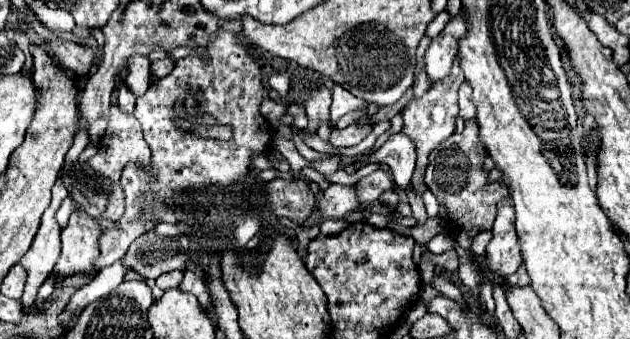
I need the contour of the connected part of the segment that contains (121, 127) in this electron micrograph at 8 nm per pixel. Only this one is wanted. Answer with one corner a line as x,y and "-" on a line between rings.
117,104
111,106
109,112
109,124
107,130
99,142
99,150
93,158
89,158
89,166
93,166
93,170
97,170
97,174
105,176
111,180
111,188
117,190
117,182
121,178
121,170
123,166
133,160
139,162
141,166
149,166
149,144
145,142
143,134
141,134
141,126
137,122
137,118
133,114
125,114

